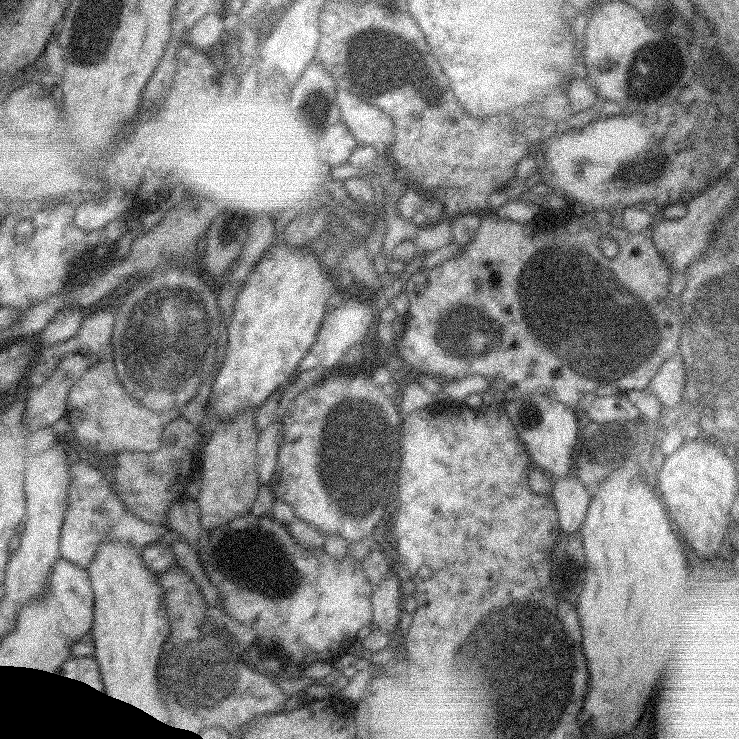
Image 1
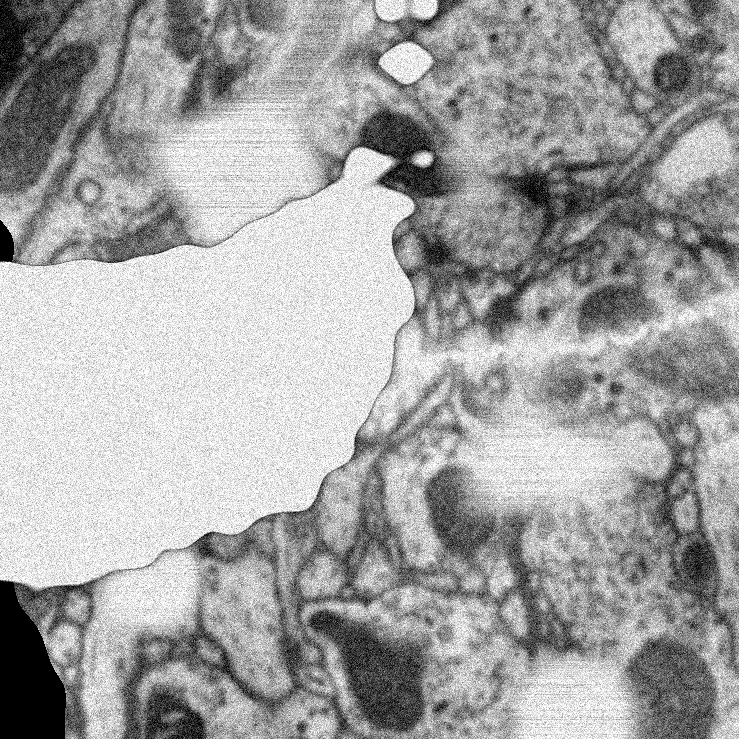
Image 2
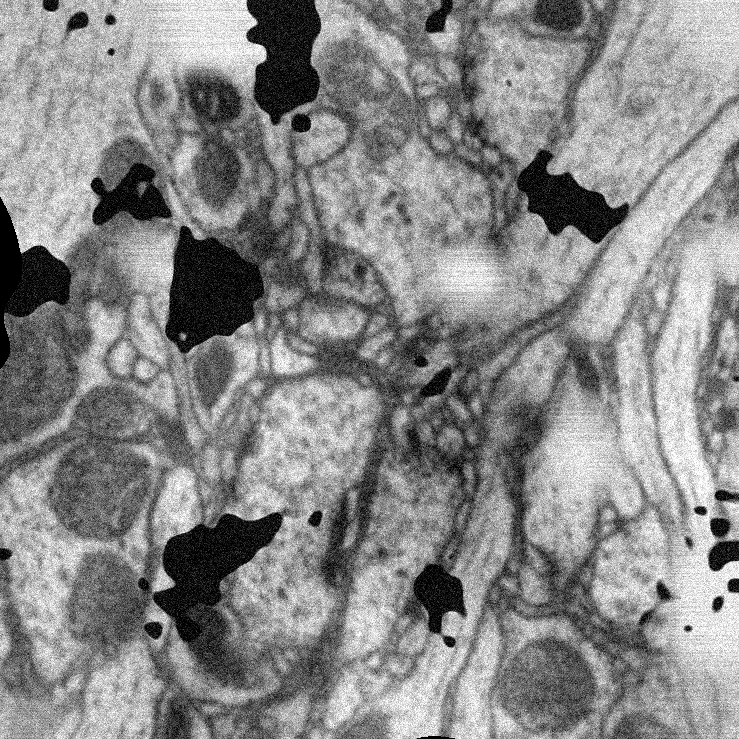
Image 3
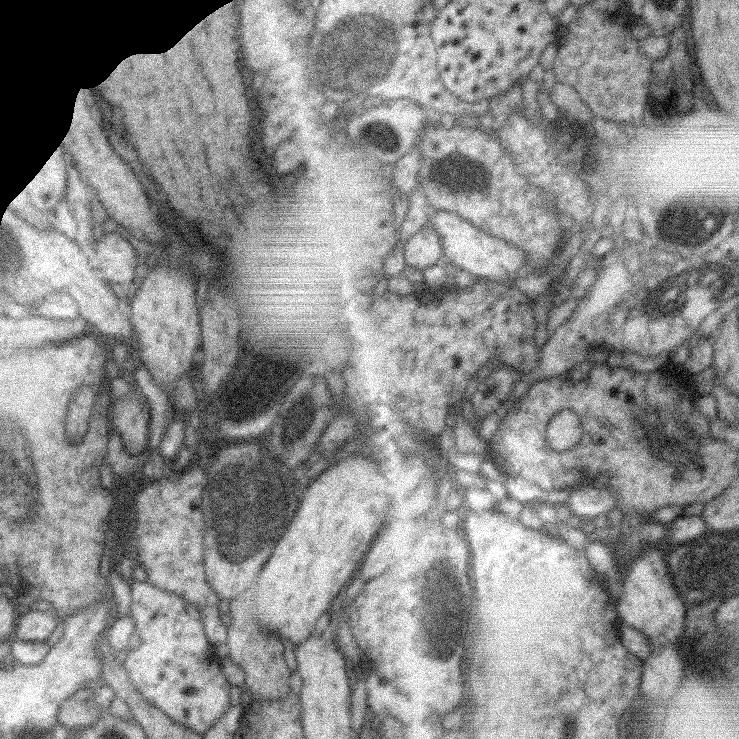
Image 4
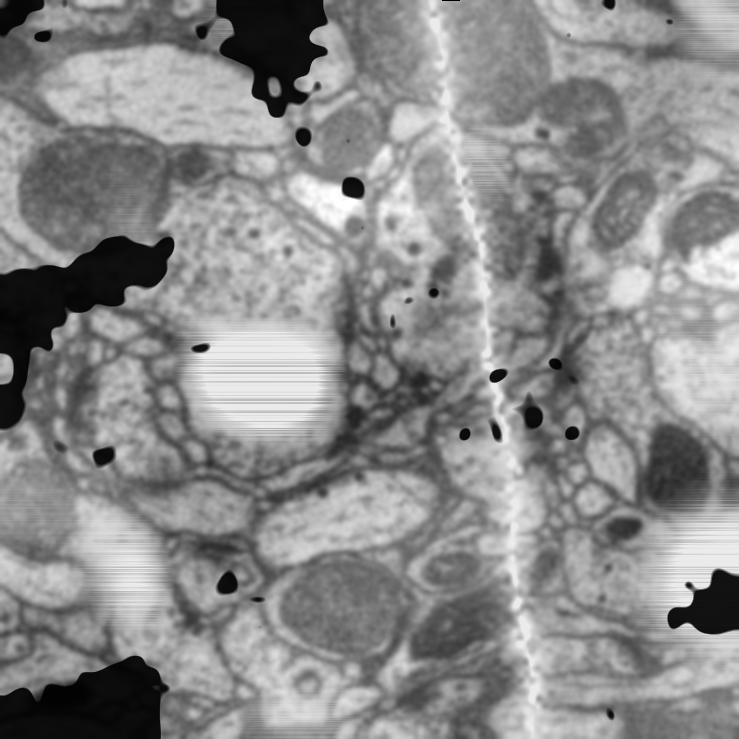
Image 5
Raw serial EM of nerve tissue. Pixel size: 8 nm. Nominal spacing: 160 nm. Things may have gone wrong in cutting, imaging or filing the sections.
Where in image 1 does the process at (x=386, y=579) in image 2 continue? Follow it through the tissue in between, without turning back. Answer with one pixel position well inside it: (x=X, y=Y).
(x=269, y=441)

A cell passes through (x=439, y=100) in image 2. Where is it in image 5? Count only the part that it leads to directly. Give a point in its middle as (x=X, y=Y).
(x=707, y=373)

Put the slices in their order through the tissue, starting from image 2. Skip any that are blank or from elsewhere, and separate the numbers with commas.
2, 1, 5, 4, 3

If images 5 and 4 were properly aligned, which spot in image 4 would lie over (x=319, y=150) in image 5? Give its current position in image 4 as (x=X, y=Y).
(x=686, y=591)

